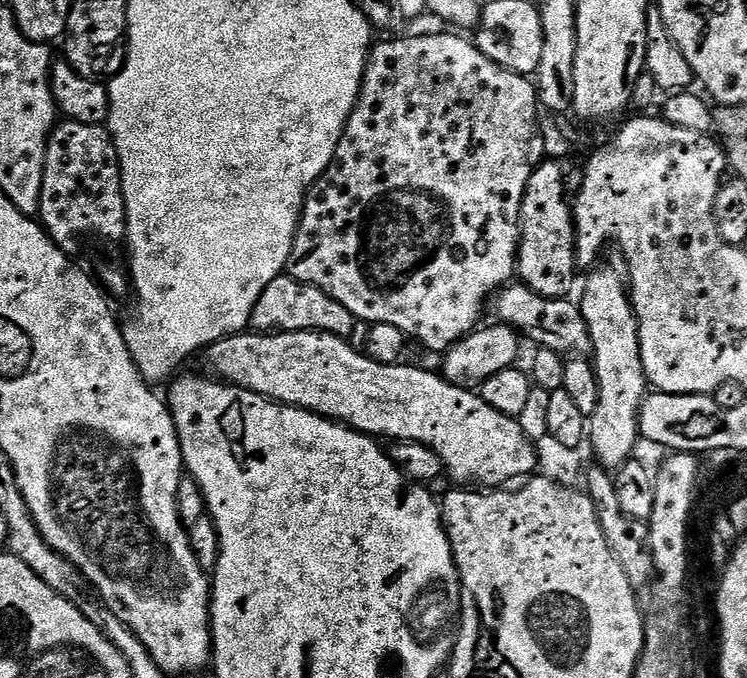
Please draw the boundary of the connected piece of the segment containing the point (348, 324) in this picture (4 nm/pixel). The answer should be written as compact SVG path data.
M281 274L277 276L258 298L252 311L251 327L260 334L277 332L330 332L337 336L352 338L358 327L358 321L342 302L334 302L330 294L318 290L309 284L295 280L293 276Z

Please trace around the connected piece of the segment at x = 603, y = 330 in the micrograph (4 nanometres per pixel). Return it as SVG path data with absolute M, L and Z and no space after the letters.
M597 267L591 273L588 285L584 288L584 297L578 300L582 310L582 318L586 318L588 333L592 339L592 356L596 377L600 383L600 405L590 417L590 444L596 451L599 467L609 470L619 470L625 463L633 459L636 441L640 435L640 407L650 385L644 376L644 363L640 353L640 323L636 321L636 312L632 309L632 297L625 277L620 276L612 268Z

